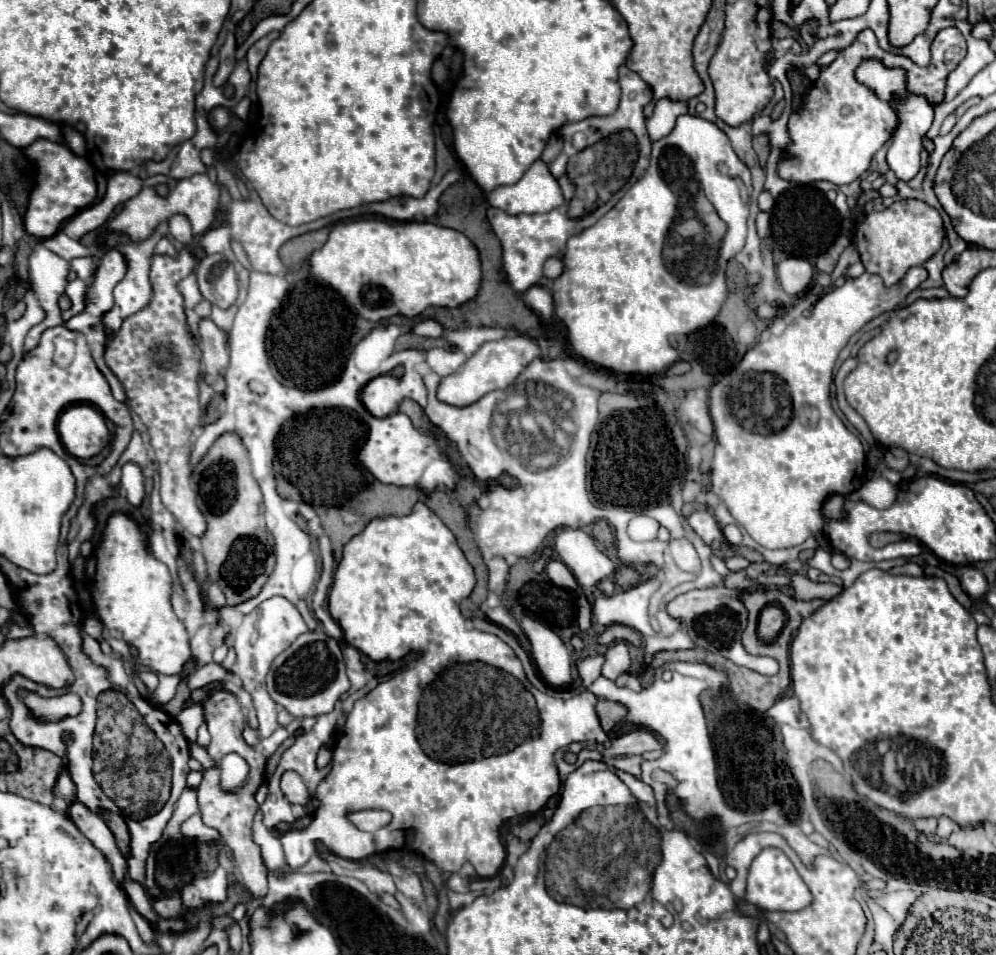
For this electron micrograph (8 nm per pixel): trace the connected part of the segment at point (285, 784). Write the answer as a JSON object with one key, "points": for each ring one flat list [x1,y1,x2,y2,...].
{"points":[[298,773,282,775,282,793,290,803,296,803,296,805,304,805,310,799,306,783,302,781,302,777,298,777]]}

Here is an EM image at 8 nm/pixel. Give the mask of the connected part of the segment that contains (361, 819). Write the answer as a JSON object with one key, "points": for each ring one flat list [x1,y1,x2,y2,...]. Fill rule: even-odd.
{"points":[[364,809,364,811,356,811,350,815,350,821,360,831,378,831,380,827,388,825,390,819,392,819,392,815,388,811,380,811,380,809]]}

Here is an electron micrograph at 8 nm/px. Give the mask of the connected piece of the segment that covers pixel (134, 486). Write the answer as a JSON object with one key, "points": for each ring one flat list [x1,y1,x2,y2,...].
{"points":[[126,463,122,467,122,481,120,481,120,491,128,499,130,505,138,507,144,499,144,475,142,469,136,463]]}

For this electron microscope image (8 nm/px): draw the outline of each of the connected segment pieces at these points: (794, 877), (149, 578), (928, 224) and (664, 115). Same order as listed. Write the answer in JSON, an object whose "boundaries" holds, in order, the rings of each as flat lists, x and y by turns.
{"boundaries":[[[766,847,750,865,744,901,758,911,798,911,810,905,810,889,806,889,806,883,782,849]],[[114,513,108,517,106,527,120,527,110,529,102,535,100,545,94,549,94,553,86,559,86,577,90,583,90,593,96,603,100,621,108,627,110,635,114,639,122,639,138,649,138,663,152,669,154,673,162,675,180,675,184,665,190,661,190,643,184,623,174,615,170,605,170,593,172,593,172,577,164,563,160,563,148,545,148,535,140,529,140,525,132,519,128,513]],[[900,199,884,211,866,213,856,225,856,233,852,239,866,271,880,275,886,287,894,285,894,281,900,281,910,267,928,261,940,249,942,241,942,217,936,209,932,209,928,203,920,199]],[[656,101,654,115,646,121,648,135,652,141,658,141,668,135,668,129,674,129,674,123,680,115,686,113,684,101]]]}

